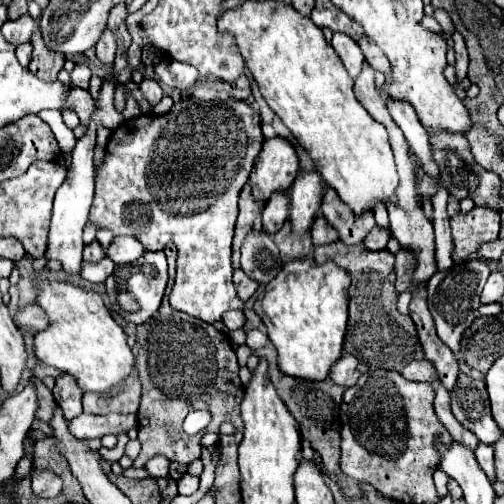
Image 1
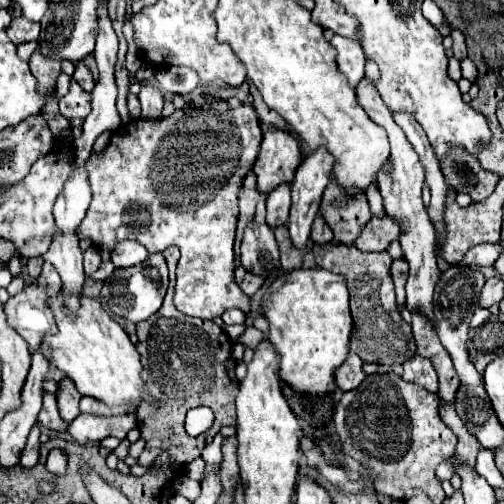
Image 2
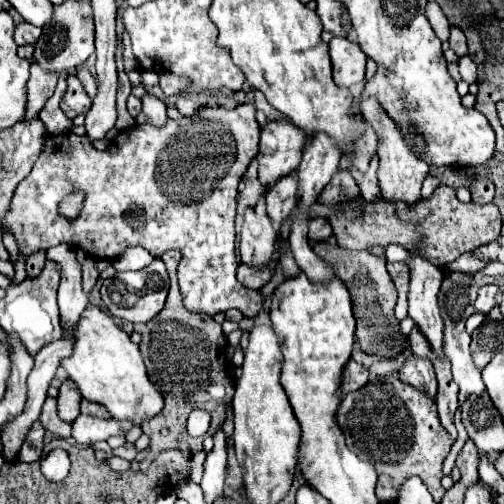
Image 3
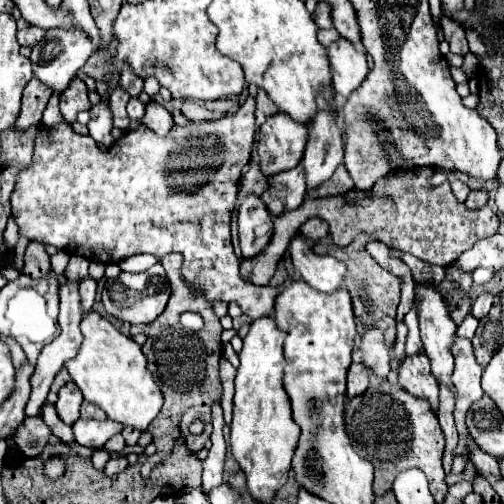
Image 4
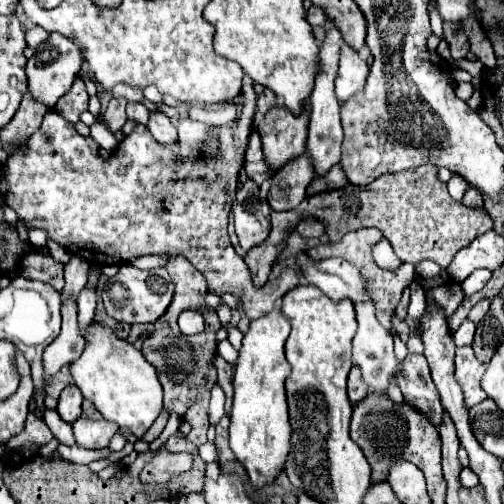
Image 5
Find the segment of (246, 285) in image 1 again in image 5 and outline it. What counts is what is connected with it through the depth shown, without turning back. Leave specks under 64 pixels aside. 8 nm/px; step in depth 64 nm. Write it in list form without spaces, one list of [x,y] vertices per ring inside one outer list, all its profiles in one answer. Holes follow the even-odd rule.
[[[424,164],[406,172],[382,174],[376,182],[364,188],[356,184],[346,184],[344,188],[332,192],[320,192],[308,196],[292,210],[272,212],[270,236],[264,240],[264,244],[250,248],[244,256],[254,286],[266,284],[274,258],[280,254],[288,234],[296,228],[296,224],[304,216],[318,218],[324,224],[330,242],[340,240],[346,232],[374,226],[382,230],[384,238],[390,240],[396,256],[402,262],[418,266],[422,260],[432,260],[440,268],[448,268],[458,250],[466,248],[476,236],[492,230],[492,218],[484,208],[468,208],[460,200],[454,200],[448,194],[446,184],[438,180],[436,172],[438,172],[436,166]]]

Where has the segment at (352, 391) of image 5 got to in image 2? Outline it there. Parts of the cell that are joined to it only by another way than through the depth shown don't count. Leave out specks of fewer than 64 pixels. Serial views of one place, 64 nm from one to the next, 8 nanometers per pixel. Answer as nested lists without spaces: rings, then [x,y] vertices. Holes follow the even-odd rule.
[[[350,354],[344,364],[336,370],[336,386],[342,392],[354,390],[362,380],[366,378],[364,370],[362,370],[362,360],[356,354]]]

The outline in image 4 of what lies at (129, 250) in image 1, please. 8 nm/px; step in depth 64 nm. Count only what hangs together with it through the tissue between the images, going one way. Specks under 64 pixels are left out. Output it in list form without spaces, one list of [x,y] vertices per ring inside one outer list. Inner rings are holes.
[[[136,254],[136,256],[122,260],[118,266],[128,272],[142,272],[142,270],[148,270],[150,266],[154,266],[156,262],[158,262],[158,258],[152,254]]]

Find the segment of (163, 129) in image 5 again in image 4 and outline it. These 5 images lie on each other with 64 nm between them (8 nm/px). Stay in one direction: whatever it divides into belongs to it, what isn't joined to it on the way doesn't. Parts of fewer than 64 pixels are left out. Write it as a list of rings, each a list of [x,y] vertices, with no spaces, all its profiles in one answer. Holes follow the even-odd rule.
[[[150,102],[146,106],[146,116],[142,120],[150,130],[154,130],[158,136],[168,136],[174,128],[174,120],[166,108],[162,108],[156,102]]]

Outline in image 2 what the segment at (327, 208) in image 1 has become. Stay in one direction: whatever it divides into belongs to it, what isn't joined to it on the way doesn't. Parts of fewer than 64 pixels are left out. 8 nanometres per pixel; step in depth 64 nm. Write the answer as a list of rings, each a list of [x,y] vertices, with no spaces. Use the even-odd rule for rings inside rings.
[[[330,180],[330,184],[324,190],[324,196],[320,202],[320,214],[332,228],[334,238],[342,244],[350,244],[352,240],[356,240],[360,234],[360,228],[372,216],[364,192],[356,190],[354,196],[350,198],[350,194],[346,194],[346,190],[336,180]]]

